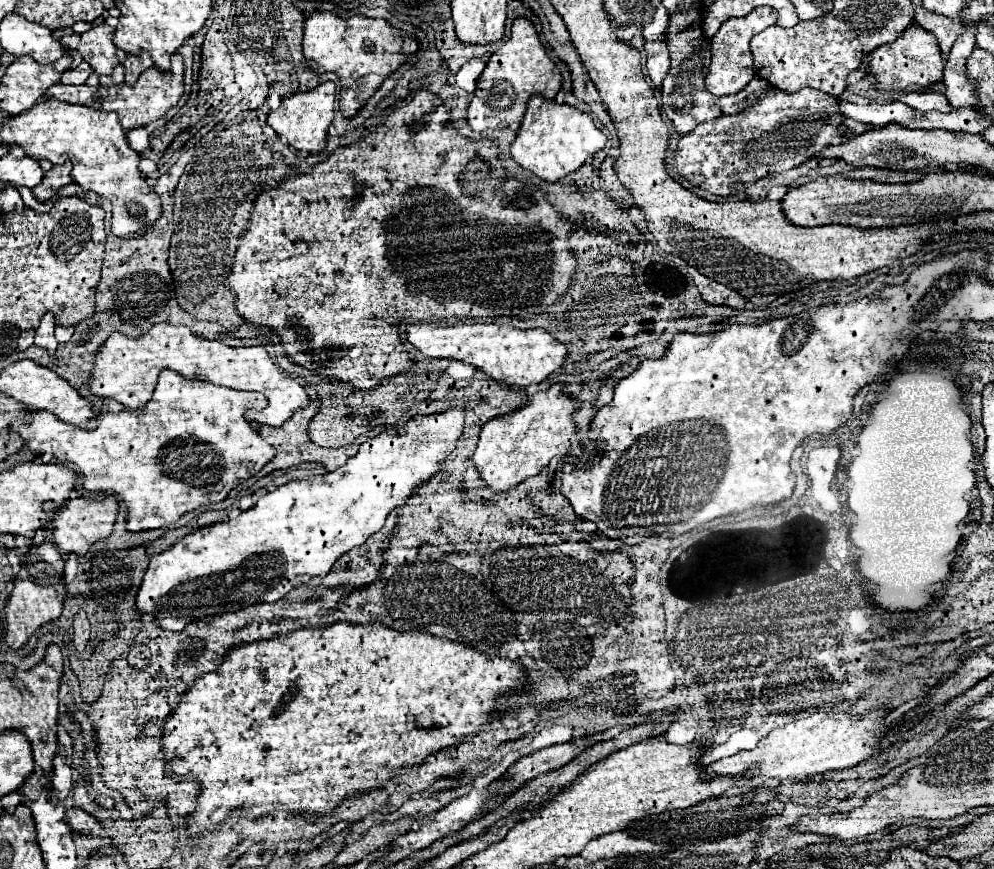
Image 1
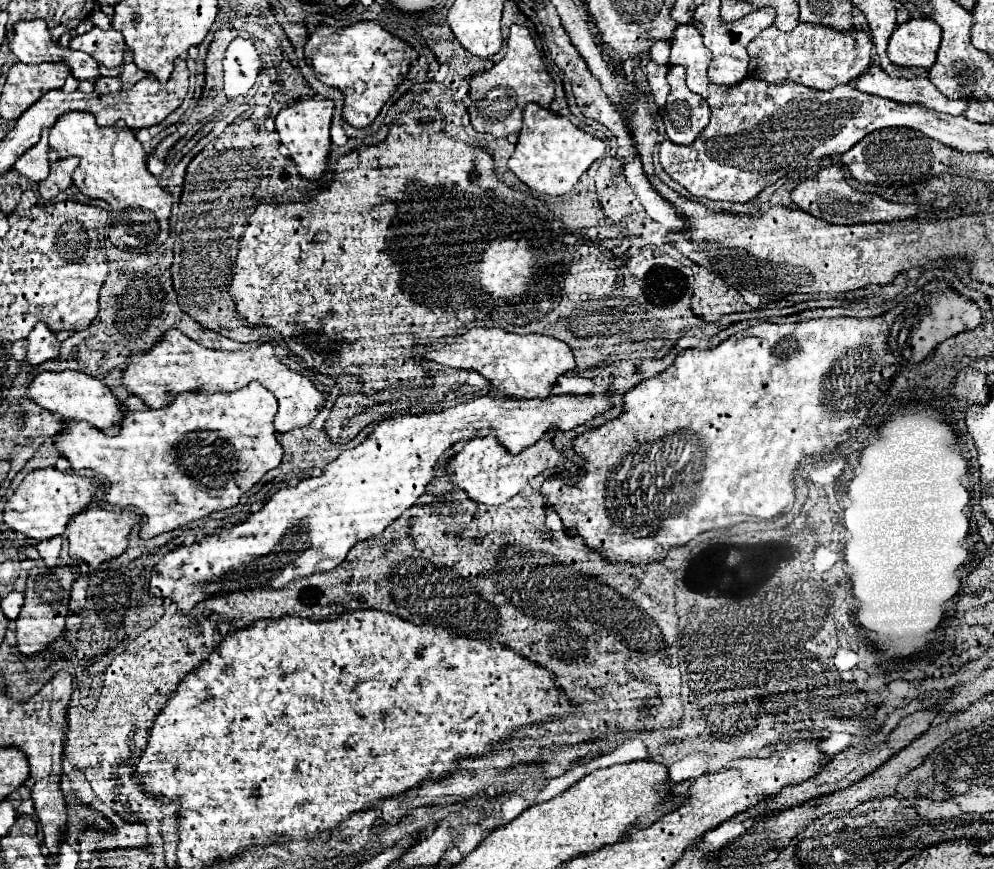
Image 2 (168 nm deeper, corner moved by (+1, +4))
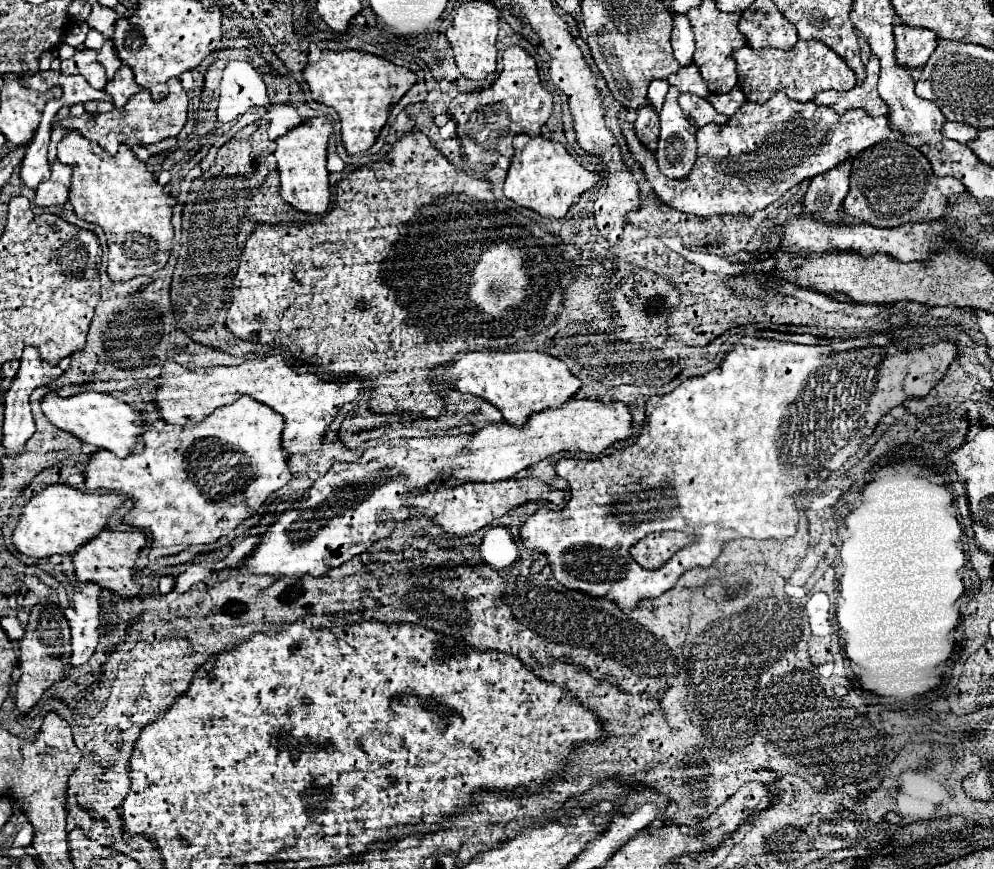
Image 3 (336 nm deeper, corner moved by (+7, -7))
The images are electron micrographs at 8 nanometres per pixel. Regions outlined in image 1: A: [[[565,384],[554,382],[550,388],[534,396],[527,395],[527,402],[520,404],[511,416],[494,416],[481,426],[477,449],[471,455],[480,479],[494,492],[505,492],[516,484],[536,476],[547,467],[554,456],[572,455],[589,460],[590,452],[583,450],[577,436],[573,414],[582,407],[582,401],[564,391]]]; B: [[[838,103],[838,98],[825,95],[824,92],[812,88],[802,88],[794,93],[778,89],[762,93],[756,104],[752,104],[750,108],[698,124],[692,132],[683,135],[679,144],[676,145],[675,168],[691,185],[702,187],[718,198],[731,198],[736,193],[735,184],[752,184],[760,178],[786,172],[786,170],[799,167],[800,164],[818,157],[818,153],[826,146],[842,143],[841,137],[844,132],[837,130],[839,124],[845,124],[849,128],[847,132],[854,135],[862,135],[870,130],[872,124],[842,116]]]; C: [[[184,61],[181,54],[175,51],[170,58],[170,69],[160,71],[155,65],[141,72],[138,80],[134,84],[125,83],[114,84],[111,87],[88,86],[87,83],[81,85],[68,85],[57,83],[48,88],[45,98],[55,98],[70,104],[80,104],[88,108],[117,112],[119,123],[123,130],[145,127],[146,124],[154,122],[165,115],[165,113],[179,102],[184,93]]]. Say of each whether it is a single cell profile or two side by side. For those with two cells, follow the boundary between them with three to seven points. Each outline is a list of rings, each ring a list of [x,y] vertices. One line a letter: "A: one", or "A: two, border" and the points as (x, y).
A: one
B: one
C: one

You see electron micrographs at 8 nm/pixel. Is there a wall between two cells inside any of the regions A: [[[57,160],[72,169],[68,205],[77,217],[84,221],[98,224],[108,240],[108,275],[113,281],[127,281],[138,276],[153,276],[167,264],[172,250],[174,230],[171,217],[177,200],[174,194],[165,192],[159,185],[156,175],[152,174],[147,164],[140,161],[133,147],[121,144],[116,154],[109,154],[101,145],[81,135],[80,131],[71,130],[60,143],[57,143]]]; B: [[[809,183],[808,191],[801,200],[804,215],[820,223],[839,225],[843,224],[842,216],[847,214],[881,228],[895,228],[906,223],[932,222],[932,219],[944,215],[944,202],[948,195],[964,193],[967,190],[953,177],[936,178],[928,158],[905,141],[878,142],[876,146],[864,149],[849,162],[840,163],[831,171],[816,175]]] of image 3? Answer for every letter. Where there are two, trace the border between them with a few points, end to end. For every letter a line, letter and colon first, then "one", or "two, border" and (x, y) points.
A: one
B: two, border (850, 161), (848, 189), (842, 202), (844, 214)

